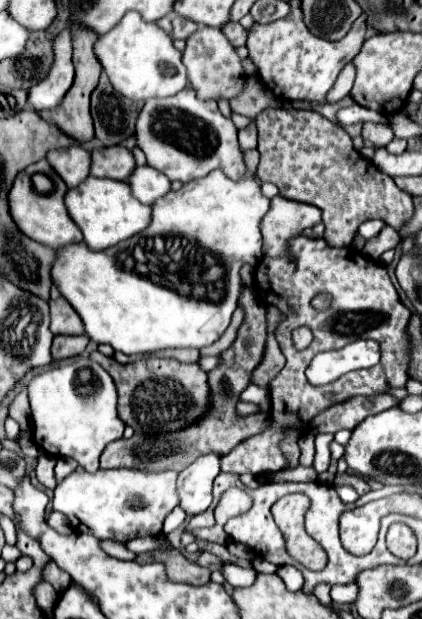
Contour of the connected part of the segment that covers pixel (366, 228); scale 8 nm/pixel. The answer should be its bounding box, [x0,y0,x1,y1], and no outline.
[358,220,385,238]

